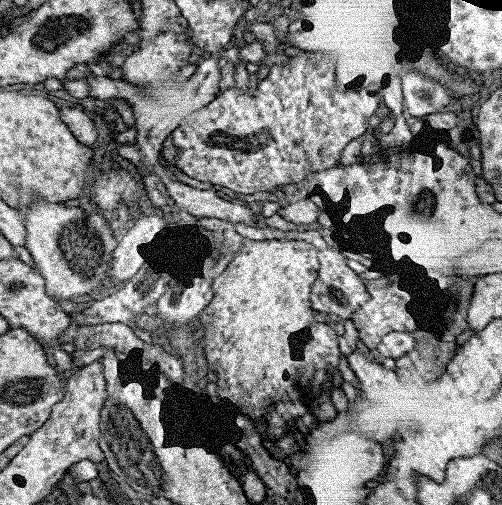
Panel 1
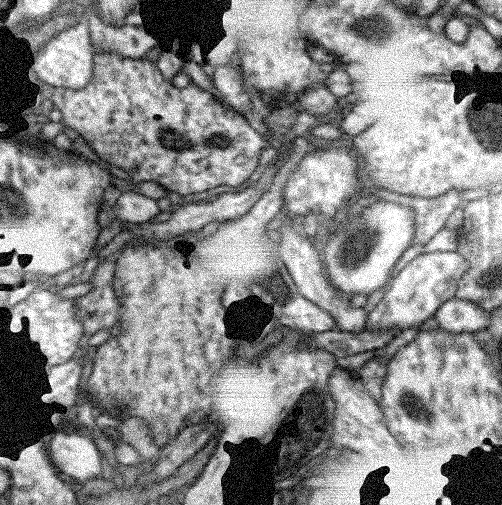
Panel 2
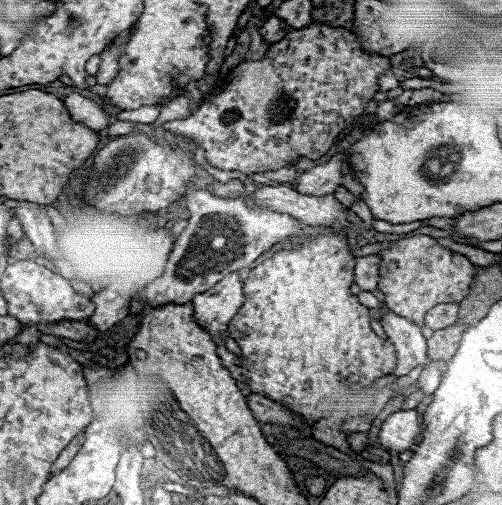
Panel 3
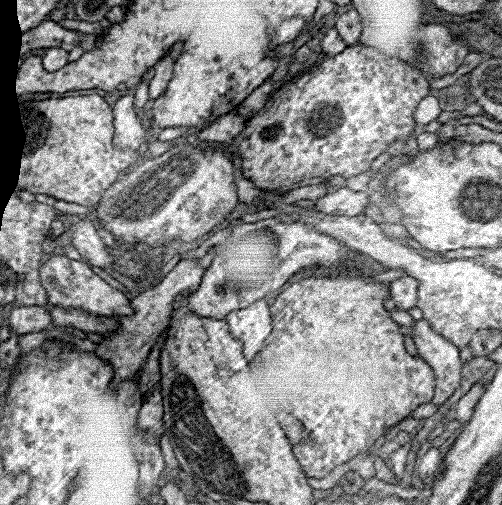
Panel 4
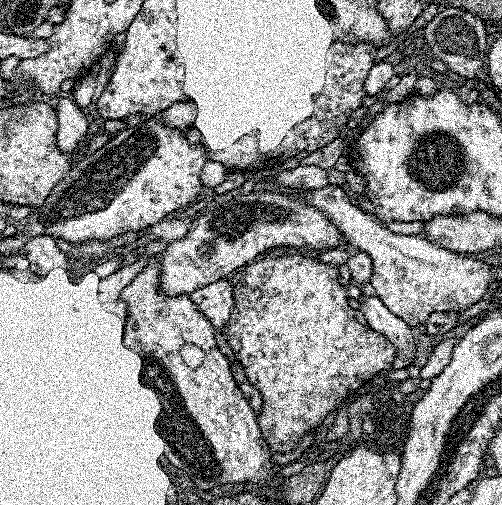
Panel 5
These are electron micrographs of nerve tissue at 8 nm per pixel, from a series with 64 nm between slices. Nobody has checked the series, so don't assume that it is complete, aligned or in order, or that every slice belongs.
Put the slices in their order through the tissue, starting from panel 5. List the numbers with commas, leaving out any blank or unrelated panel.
5, 4, 3, 2, 1

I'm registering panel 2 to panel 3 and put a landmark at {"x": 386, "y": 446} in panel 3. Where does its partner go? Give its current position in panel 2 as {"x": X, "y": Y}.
{"x": 89, "y": 469}

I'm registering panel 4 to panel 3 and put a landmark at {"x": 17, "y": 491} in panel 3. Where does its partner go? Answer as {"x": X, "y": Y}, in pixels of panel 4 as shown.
{"x": 44, "y": 500}

